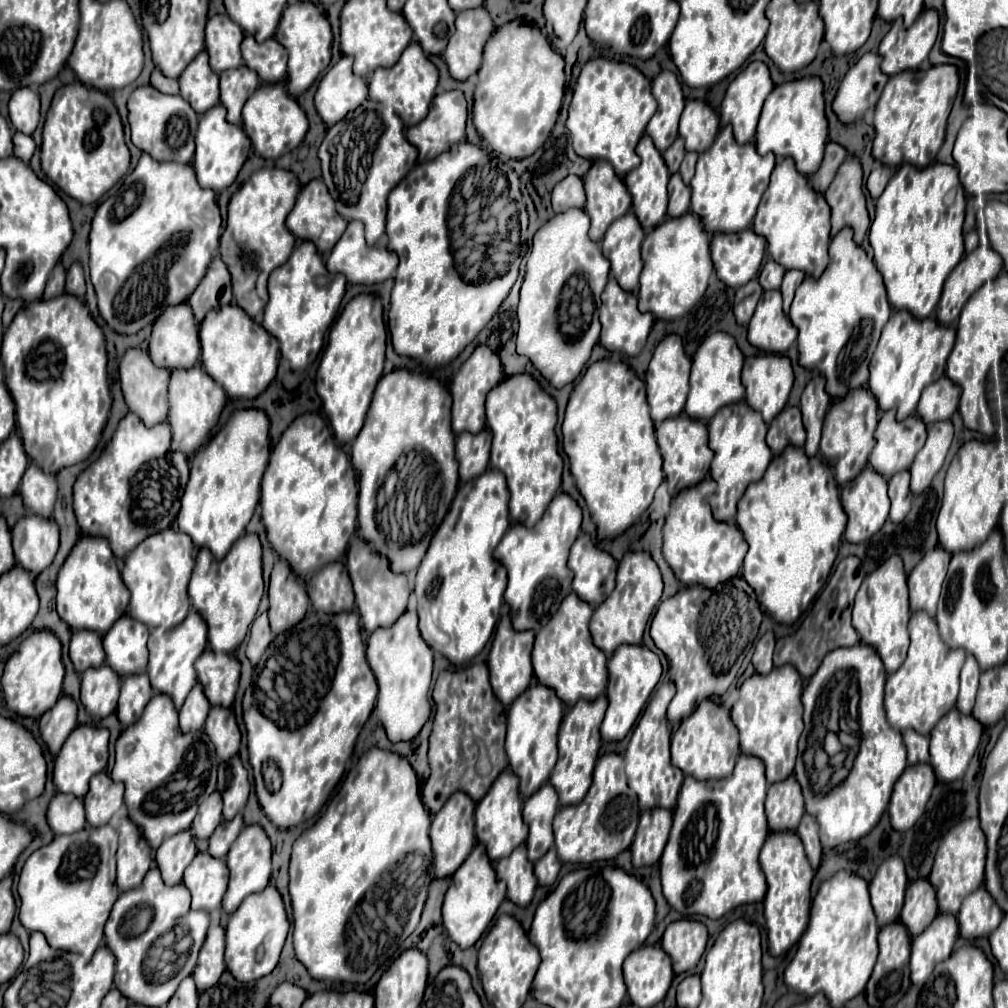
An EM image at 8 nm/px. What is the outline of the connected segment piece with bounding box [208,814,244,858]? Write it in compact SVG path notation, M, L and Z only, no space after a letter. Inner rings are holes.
M236 814L236 818L232 818L232 822L220 822L220 826L214 830L214 834L210 836L210 848L208 852L216 858L224 858L232 846L232 842L236 840L238 832L242 830L244 820L242 814Z

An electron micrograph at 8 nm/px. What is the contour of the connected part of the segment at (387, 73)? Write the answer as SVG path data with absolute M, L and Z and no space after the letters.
M412 42L412 46L408 46L408 50L404 50L404 54L400 54L400 62L396 62L396 66L392 66L392 70L374 70L368 88L370 88L372 100L390 104L396 110L396 114L404 120L406 128L410 128L426 118L428 106L434 98L436 84L438 84L438 68L426 58L420 44Z

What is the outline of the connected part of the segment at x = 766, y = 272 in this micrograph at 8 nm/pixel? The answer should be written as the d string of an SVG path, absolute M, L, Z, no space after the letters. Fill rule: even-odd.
M768 258L768 262L764 262L764 266L760 268L758 282L764 290L776 290L782 284L784 272L786 272L784 266L780 266L778 262L772 262L772 258Z

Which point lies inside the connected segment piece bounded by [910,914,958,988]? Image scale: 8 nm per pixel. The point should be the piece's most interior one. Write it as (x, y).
(935, 945)

